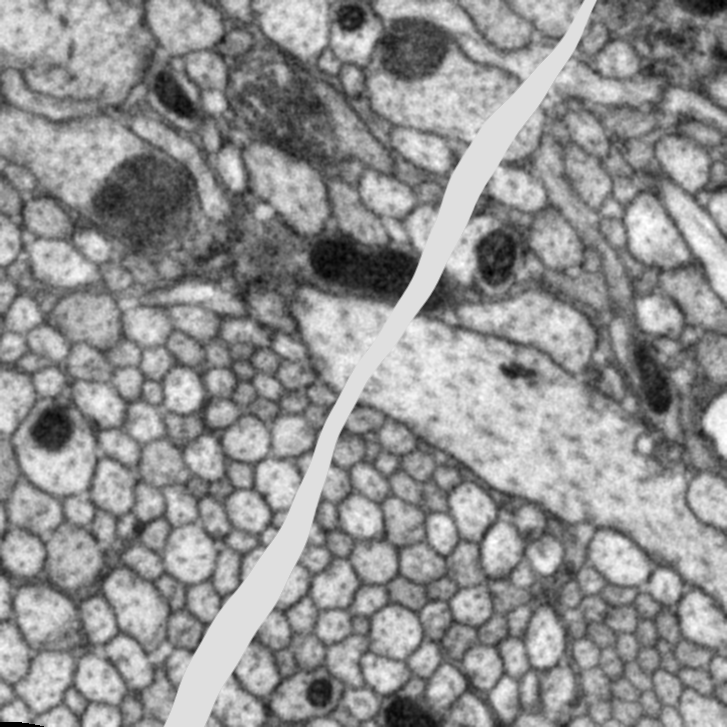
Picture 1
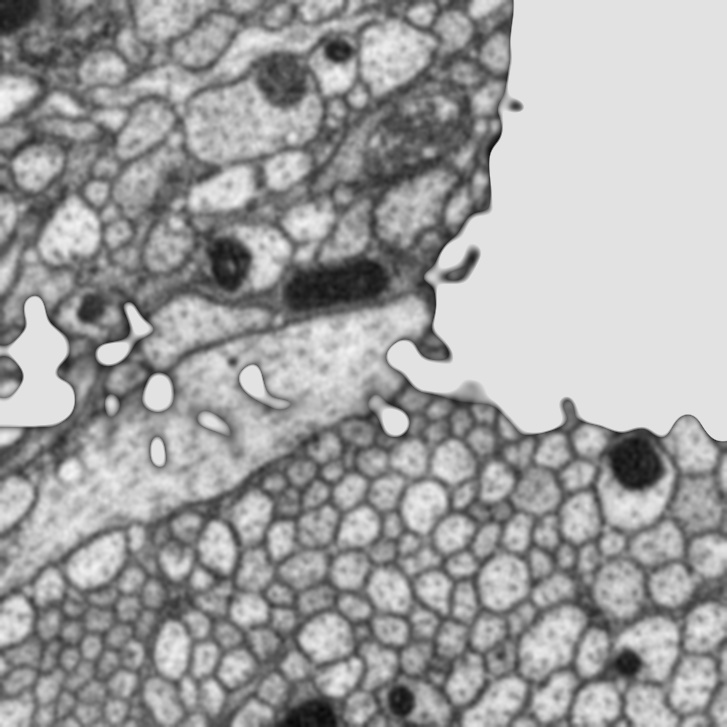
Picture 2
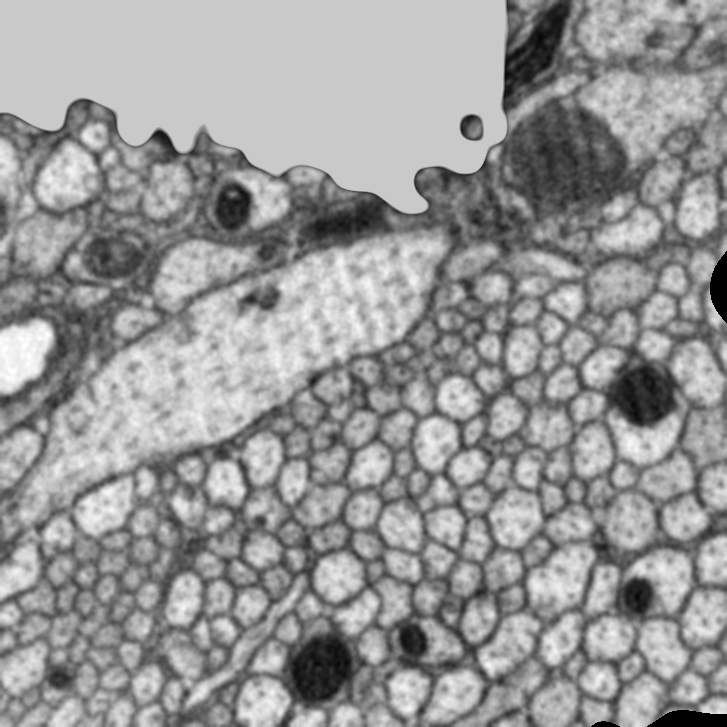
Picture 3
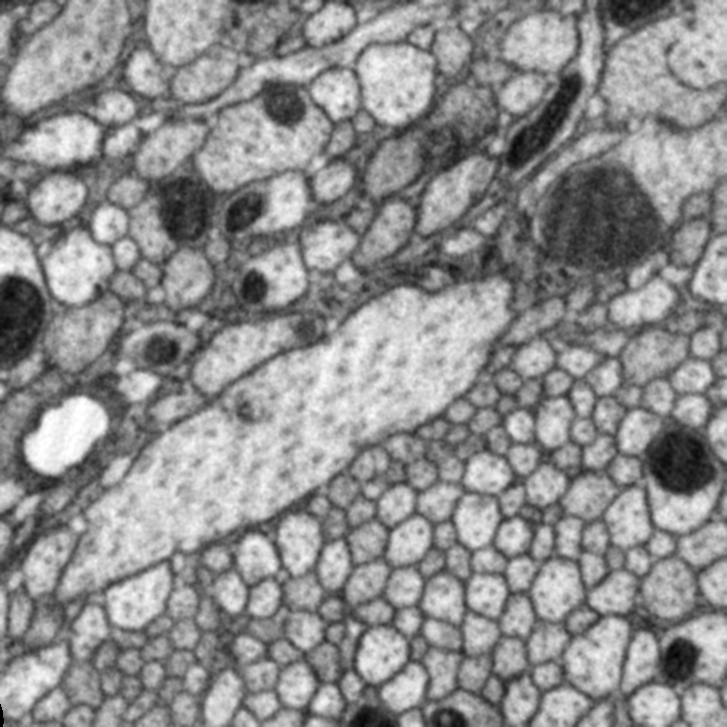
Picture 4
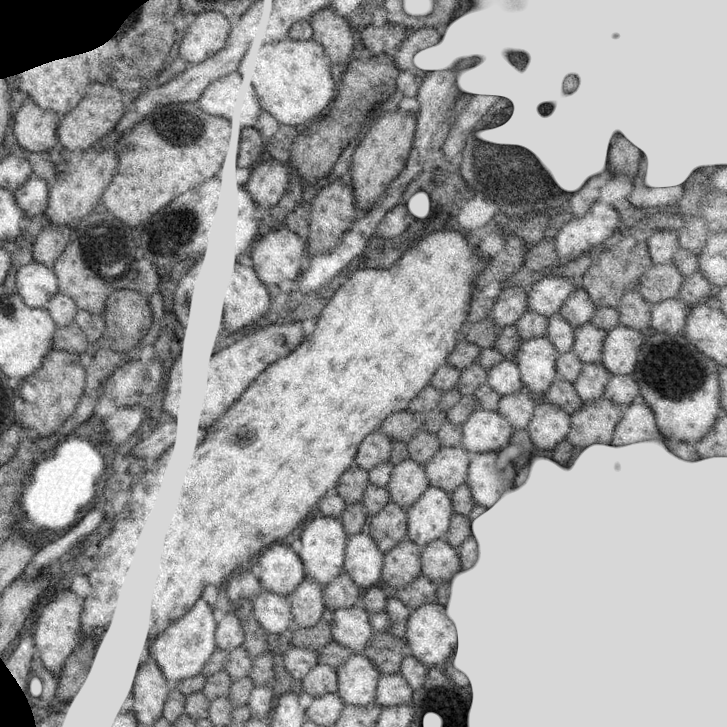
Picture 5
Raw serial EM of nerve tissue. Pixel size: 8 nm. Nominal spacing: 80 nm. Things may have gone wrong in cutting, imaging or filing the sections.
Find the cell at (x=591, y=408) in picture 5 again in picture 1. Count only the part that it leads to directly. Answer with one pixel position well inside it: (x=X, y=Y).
(x=162, y=464)

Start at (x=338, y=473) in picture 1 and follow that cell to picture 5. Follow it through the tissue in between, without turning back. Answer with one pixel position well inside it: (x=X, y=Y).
(x=447, y=469)

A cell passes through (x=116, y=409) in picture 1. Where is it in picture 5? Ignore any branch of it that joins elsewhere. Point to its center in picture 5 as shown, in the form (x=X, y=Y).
(x=621, y=349)

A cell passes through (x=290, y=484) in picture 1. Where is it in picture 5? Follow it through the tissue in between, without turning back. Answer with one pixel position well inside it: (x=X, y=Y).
(x=490, y=475)

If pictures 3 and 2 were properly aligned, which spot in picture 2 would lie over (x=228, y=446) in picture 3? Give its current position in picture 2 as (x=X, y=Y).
(x=220, y=504)

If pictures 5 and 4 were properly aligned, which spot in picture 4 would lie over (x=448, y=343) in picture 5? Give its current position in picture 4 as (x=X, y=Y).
(x=475, y=379)

